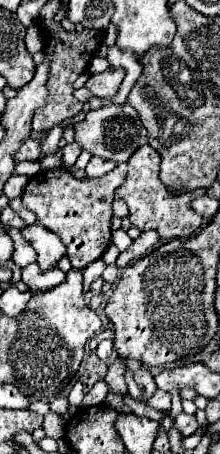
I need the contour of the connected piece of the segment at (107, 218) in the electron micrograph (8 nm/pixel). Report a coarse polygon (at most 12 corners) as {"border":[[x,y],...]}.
{"border":[[127,163],[99,179],[67,169],[29,179],[23,205],[57,233],[73,269],[111,243]]}

